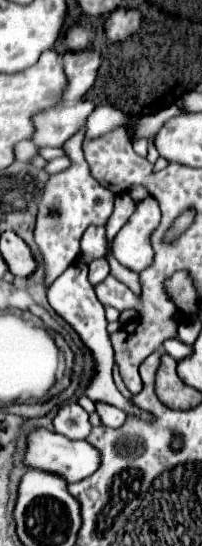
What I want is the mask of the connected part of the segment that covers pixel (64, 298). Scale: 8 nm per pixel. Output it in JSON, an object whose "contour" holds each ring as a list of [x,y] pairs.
{"contour":[[[76,262],[72,264],[70,268],[66,268],[50,286],[48,290],[48,302],[50,306],[80,334],[80,338],[84,340],[84,344],[92,350],[94,358],[96,358],[96,376],[92,380],[92,384],[88,386],[86,394],[92,402],[106,402],[110,406],[116,406],[120,408],[122,412],[126,412],[128,416],[136,416],[144,422],[154,422],[154,416],[142,408],[138,408],[132,400],[124,398],[116,386],[114,386],[114,380],[112,380],[112,364],[114,364],[114,350],[112,350],[112,344],[110,344],[110,336],[106,332],[106,316],[104,316],[104,306],[98,302],[96,298],[96,292],[94,288],[90,286],[88,282],[88,266],[82,264],[82,262]]]}

